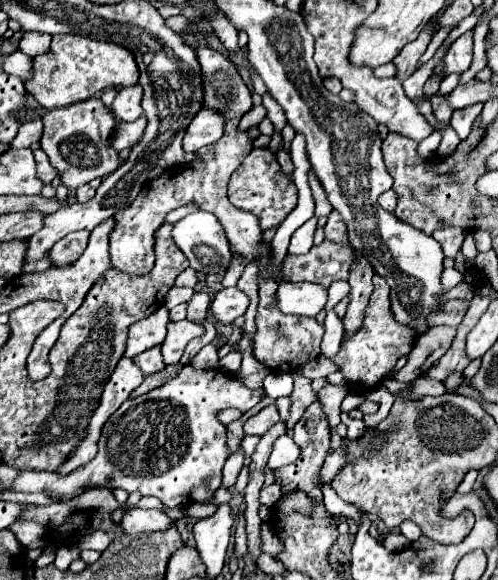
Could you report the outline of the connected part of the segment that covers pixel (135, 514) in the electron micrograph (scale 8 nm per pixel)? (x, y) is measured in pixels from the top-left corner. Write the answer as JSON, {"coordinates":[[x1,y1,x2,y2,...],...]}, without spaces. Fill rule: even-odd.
{"coordinates":[[128,509,122,519,122,529,126,533,156,533,168,531,174,521,160,509]]}

